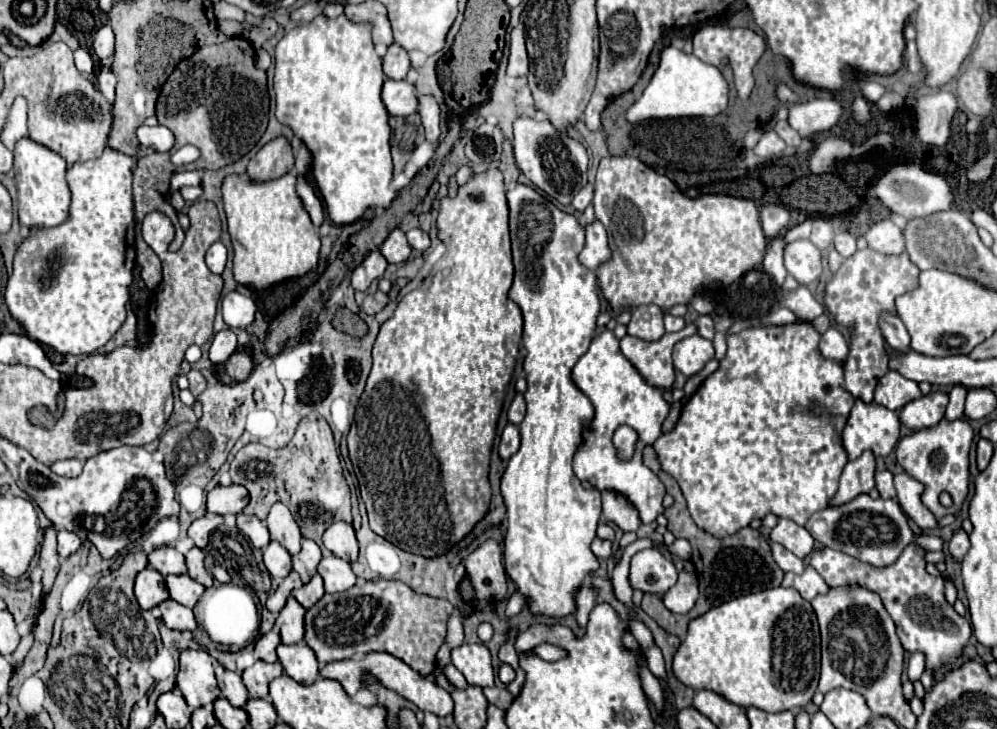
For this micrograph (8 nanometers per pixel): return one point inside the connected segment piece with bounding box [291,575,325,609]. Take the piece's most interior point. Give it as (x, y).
(308, 595)

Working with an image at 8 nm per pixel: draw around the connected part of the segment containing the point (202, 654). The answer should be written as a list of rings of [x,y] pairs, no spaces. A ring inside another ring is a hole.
[[[203,649],[181,651],[177,687],[191,709],[209,705],[219,697],[215,667],[217,667],[217,659]]]

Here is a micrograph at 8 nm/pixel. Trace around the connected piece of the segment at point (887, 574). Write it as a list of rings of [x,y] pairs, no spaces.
[[[909,543],[899,559],[887,567],[873,567],[861,563],[859,559],[843,553],[833,551],[829,547],[815,549],[811,553],[811,567],[825,579],[829,587],[839,585],[861,585],[881,595],[885,609],[893,617],[897,625],[897,635],[901,639],[903,649],[911,655],[921,651],[925,655],[925,667],[935,673],[945,665],[951,665],[961,657],[963,647],[971,637],[971,625],[965,617],[961,617],[953,605],[947,603],[943,595],[943,577],[933,577],[925,571],[925,549],[917,543]]]

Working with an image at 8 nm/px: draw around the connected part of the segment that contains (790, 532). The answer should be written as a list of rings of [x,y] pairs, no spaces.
[[[779,519],[777,525],[771,529],[771,541],[781,543],[785,549],[795,553],[799,559],[807,557],[813,551],[813,537],[807,533],[805,527],[789,519]]]

